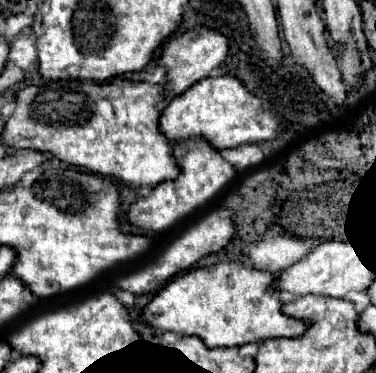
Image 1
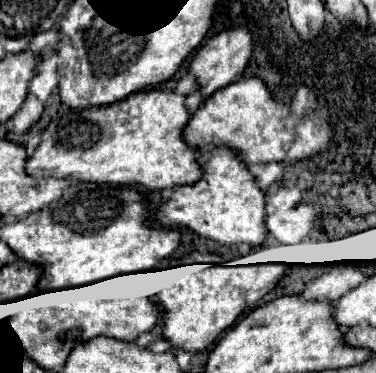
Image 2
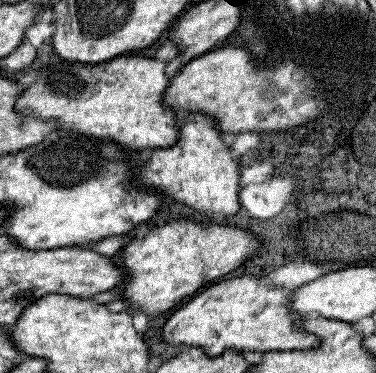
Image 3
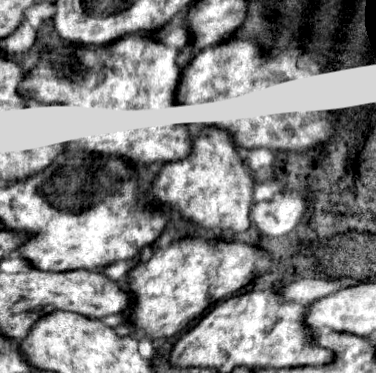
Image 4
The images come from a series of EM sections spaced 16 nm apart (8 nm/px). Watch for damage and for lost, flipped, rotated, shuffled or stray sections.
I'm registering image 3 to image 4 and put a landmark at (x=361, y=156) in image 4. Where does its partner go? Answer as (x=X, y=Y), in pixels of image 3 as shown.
(x=355, y=131)

